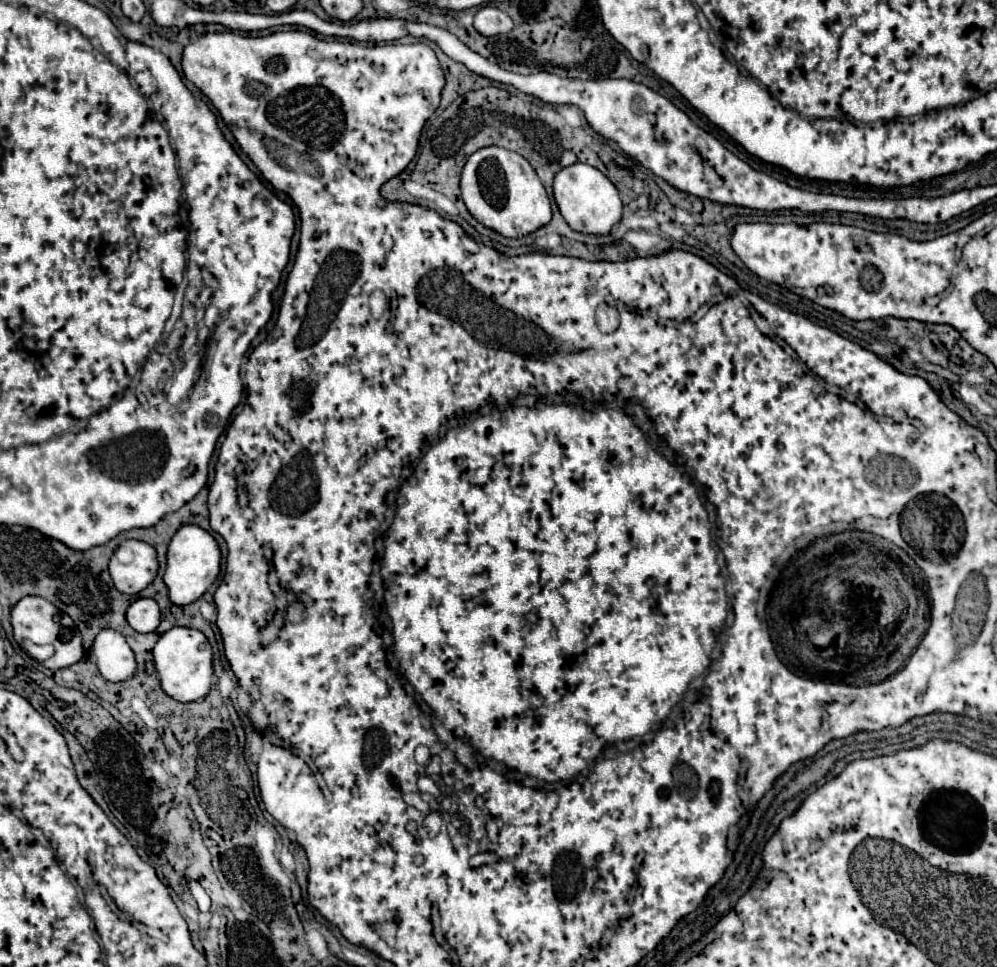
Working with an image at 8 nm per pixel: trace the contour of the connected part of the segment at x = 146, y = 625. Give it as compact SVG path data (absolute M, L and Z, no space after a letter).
M153 598L135 600L127 610L127 622L137 632L143 632L143 634L155 632L161 622L161 612L157 602Z

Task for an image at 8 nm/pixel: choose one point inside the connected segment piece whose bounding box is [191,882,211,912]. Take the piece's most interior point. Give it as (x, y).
(200, 895)

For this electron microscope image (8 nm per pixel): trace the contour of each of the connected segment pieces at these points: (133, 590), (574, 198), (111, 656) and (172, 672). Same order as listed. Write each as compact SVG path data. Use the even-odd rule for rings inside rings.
M139 540L121 542L109 562L111 578L117 590L123 594L139 594L145 590L155 580L157 570L157 550Z
M573 164L557 172L553 190L555 190L555 202L563 218L575 232L605 236L611 232L611 228L617 222L621 222L623 204L621 204L617 188L611 184L611 180L605 174L601 174L589 164Z
M101 630L93 644L93 656L99 672L109 682L123 682L137 672L135 654L125 642L125 636L117 630Z
M171 628L155 644L153 656L163 690L177 702L195 702L203 700L209 694L213 682L213 650L201 630Z

